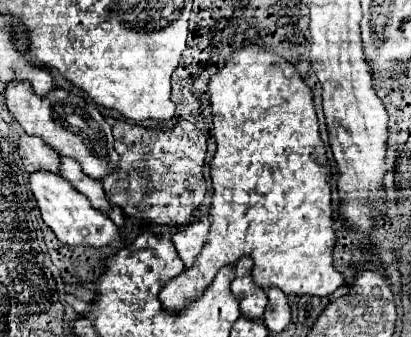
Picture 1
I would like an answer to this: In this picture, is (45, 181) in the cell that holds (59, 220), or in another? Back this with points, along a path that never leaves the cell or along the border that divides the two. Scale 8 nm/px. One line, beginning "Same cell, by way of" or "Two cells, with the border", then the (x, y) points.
Same cell, by way of (63, 198)

